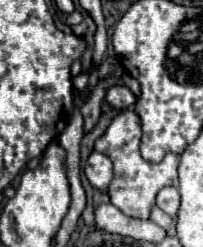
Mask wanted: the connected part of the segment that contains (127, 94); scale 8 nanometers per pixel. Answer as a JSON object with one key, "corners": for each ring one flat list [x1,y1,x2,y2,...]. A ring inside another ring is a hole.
{"corners":[[125,85,109,87,105,93,105,99,107,99,107,103,111,103,111,107,117,107,117,109,127,109,127,107,135,105,135,101,137,101,137,97]]}

